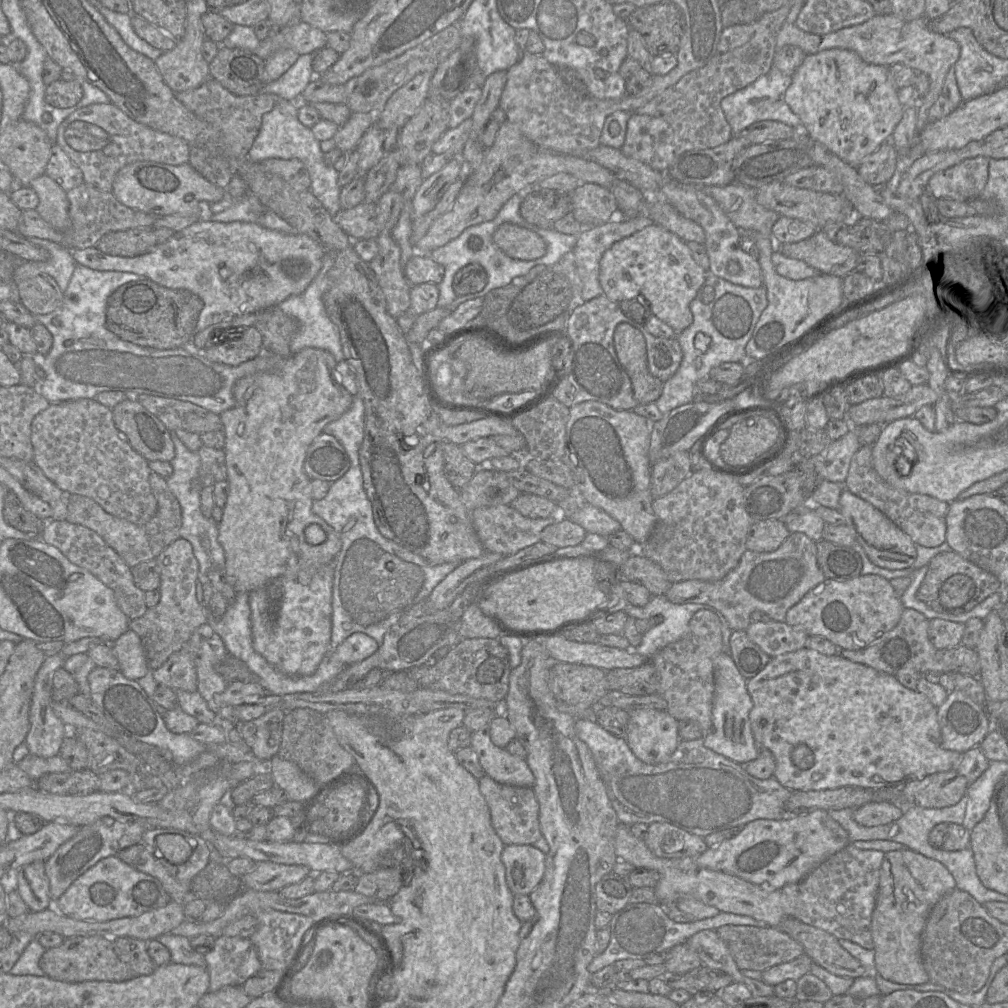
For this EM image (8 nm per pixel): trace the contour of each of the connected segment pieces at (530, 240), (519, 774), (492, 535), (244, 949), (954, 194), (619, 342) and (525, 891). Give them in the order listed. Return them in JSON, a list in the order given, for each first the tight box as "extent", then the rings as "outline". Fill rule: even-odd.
[{"extent":[493,222,547,261],"outline":[[[508,222],[496,229],[493,242],[508,257],[525,261],[544,256],[547,248],[545,241],[538,234]]]},{"extent":[470,724,535,787],"outline":[[[489,724],[473,733],[470,746],[477,753],[485,774],[496,782],[517,787],[534,786],[535,777],[526,759],[494,745],[490,738]]]},{"extent":[472,505,564,556],"outline":[[[511,505],[478,507],[472,510],[472,523],[477,536],[487,552],[510,556],[541,541],[541,532],[564,517],[559,513],[548,518],[531,519],[521,515]]]},{"extent":[205,936,262,991],"outline":[[[216,936],[213,949],[205,954],[210,977],[209,991],[227,985],[242,986],[262,969],[257,950],[250,938]]]},{"extent":[928,156,990,201],"outline":[[[978,156],[936,173],[928,190],[936,199],[969,201],[984,190],[989,178],[990,158]]]},{"extent":[613,323,664,404],"outline":[[[620,323],[613,339],[618,360],[631,380],[635,399],[639,404],[656,402],[664,382],[649,372],[643,334],[630,324]]]},{"extent":[501,845,546,895],"outline":[[[506,845],[501,860],[507,885],[514,895],[530,895],[544,877],[546,854],[534,845]]]}]

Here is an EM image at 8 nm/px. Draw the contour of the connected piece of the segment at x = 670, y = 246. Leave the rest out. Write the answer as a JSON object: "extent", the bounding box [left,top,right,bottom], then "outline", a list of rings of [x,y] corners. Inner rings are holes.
{"extent":[599,223,707,333],"outline":[[[654,223],[612,244],[603,253],[599,268],[599,282],[608,299],[617,303],[637,300],[676,333],[693,322],[689,305],[706,275],[707,271],[693,259],[686,242]]]}

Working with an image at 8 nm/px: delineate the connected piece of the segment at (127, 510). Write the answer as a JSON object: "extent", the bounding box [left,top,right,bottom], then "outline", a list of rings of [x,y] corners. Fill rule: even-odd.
{"extent":[31,399,157,524],"outline":[[[95,399],[51,403],[34,417],[31,424],[31,442],[33,461],[60,489],[70,494],[89,497],[109,514],[135,524],[144,524],[156,514],[157,500],[149,484],[149,462],[121,435],[113,421],[112,410]]]}

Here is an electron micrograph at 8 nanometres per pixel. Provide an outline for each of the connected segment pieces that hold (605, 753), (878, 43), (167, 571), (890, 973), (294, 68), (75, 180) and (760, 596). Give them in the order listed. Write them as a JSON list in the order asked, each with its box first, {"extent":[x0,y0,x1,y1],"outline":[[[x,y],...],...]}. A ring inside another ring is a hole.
[{"extent":[575,719,792,838],"outline":[[[576,719],[575,728],[592,754],[622,824],[665,822],[704,838],[717,831],[742,828],[756,819],[787,817],[784,803],[792,791],[773,776],[768,779],[751,776],[744,765],[706,748],[703,737],[681,740],[668,760],[647,764],[633,754],[625,739],[614,736],[597,722]]]},{"extent":[776,13,960,132],"outline":[[[893,13],[875,15],[862,24],[846,27],[838,31],[818,35],[805,32],[797,25],[784,22],[776,38],[776,50],[786,46],[797,46],[806,55],[823,50],[839,48],[856,52],[869,64],[890,67],[904,64],[916,73],[925,73],[930,80],[930,87],[924,97],[919,98],[917,106],[917,129],[921,132],[929,122],[929,110],[942,95],[943,84],[949,69],[955,65],[960,56],[960,45],[946,35],[933,32],[925,16],[914,20],[903,20]]]},{"extent":[129,537,208,671],"outline":[[[180,537],[155,560],[160,572],[160,600],[156,606],[148,608],[142,617],[131,620],[129,624],[129,630],[140,637],[148,667],[153,671],[160,668],[174,652],[179,651],[192,633],[208,621],[204,608],[196,598],[199,565],[191,543]]]},{"extent":[871,848,955,984],"outline":[[[908,848],[885,853],[871,917],[874,960],[879,975],[898,984],[929,982],[920,955],[921,934],[933,906],[955,888],[954,877],[941,862]]]},{"extent":[263,55,316,102],"outline":[[[300,55],[298,60],[279,79],[265,85],[263,92],[275,94],[292,102],[299,102],[303,90],[316,77],[312,55]]]},{"extent":[45,143,84,192],"outline":[[[56,143],[51,147],[45,173],[68,192],[84,182],[81,170]]]},{"extent":[665,532,825,631],"outline":[[[793,532],[773,552],[760,553],[747,549],[739,564],[723,579],[679,581],[671,585],[665,596],[675,604],[708,604],[724,616],[733,631],[745,631],[752,622],[751,613],[756,610],[766,613],[774,621],[785,621],[789,608],[810,590],[820,588],[825,580],[817,562],[816,543],[802,532]]]}]

